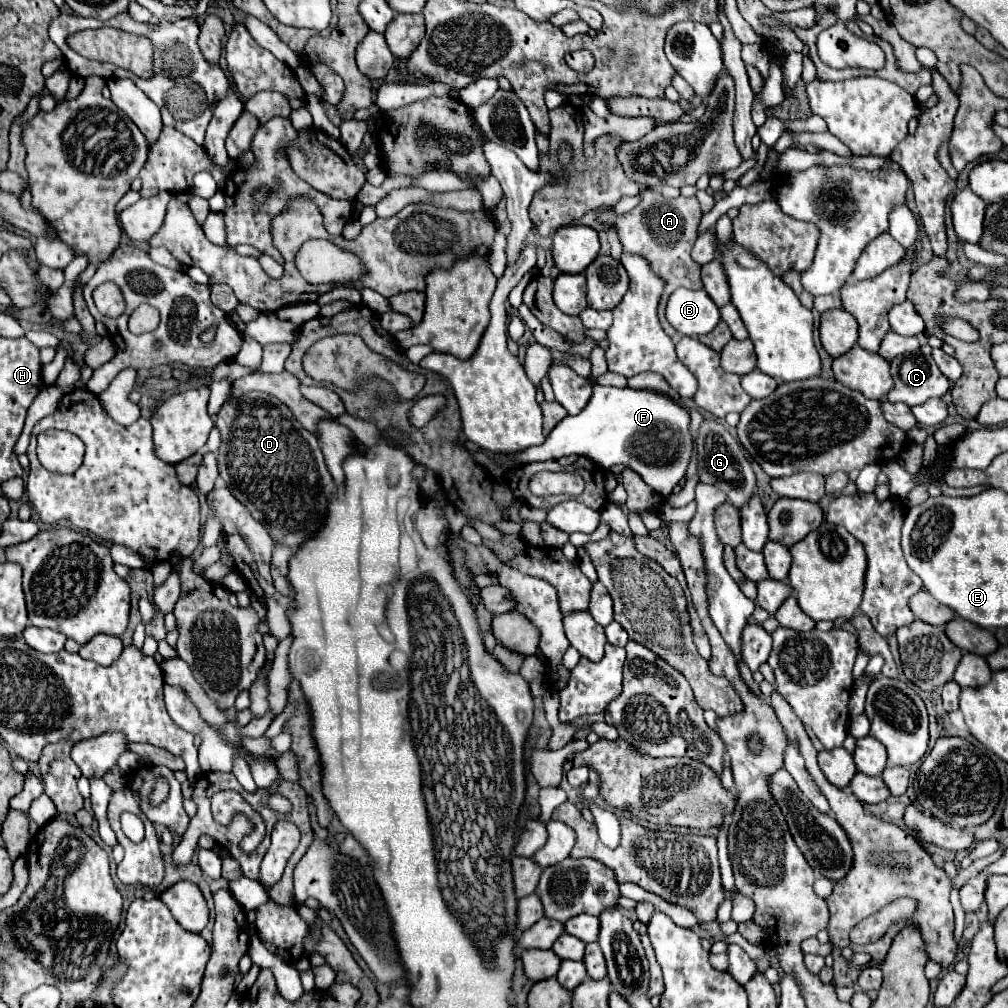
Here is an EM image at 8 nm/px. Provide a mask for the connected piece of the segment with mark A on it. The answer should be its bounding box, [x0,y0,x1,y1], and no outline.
[597,188,703,338]

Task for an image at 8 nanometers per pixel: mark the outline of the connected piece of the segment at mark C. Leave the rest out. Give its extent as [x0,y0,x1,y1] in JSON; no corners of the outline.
[887,352,949,406]

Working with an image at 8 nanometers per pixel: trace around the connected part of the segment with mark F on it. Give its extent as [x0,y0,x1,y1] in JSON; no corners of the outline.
[507,384,689,498]

